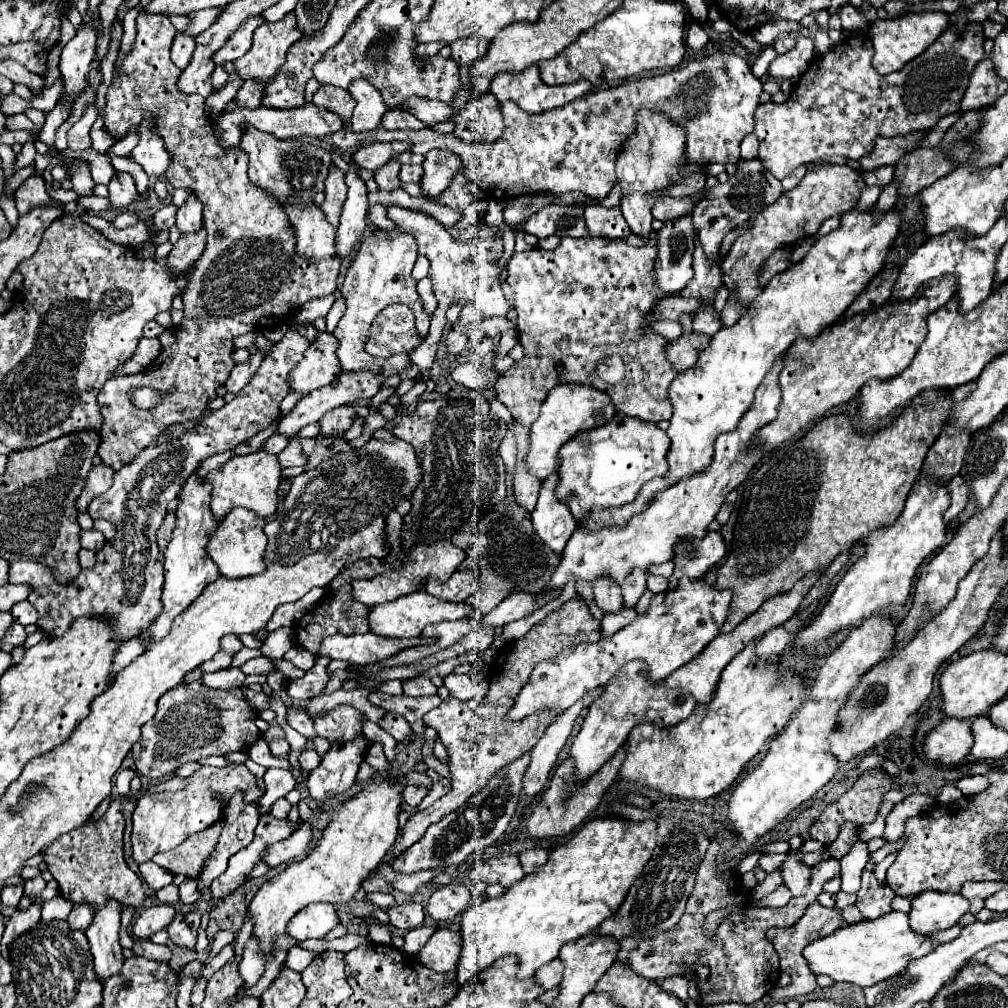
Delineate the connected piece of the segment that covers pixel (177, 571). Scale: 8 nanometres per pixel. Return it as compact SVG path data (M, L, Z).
M194 471L194 475L190 475L190 479L184 483L182 491L178 493L180 503L176 509L176 529L174 529L172 541L168 543L168 547L164 551L164 559L166 559L164 585L162 585L164 609L162 609L160 617L146 631L142 631L146 635L148 645L166 637L172 627L172 621L204 591L204 587L208 583L212 583L220 577L216 563L206 553L208 533L214 531L214 523L216 523L216 519L212 517L212 511L210 511L210 493L212 493L210 483L204 481L202 477L198 477L196 471Z

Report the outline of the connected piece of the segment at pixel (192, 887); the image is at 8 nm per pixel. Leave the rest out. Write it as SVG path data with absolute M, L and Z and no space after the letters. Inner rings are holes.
M184 879L178 885L180 891L180 903L196 903L200 899L200 891L196 887L196 879Z

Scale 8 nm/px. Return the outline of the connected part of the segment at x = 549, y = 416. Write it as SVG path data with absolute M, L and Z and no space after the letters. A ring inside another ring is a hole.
M568 383L554 387L548 393L546 401L542 403L540 417L532 425L530 449L526 453L526 463L524 463L526 469L544 481L552 471L558 469L558 451L570 437L574 437L578 431L588 431L608 423L614 417L614 413L616 409L614 403L608 399L608 395L594 387L568 385Z

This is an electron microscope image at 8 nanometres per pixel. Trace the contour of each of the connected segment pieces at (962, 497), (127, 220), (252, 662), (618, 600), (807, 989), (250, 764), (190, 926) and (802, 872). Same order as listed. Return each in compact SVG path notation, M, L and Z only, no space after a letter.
M954 477L954 479L950 481L950 485L948 485L948 491L950 491L950 499L952 499L952 503L950 503L948 511L944 513L944 521L946 521L946 523L952 521L952 519L966 507L970 489L968 489L968 485L964 483L962 477Z
M120 213L120 215L116 215L116 219L112 221L112 225L116 227L116 229L124 229L124 227L130 227L130 225L134 225L134 223L138 223L138 217L136 217L136 213Z
M262 656L250 659L240 667L245 675L260 674L267 676L274 669L275 667L269 659Z
M606 577L596 579L594 581L594 597L596 597L596 605L604 613L620 611L624 605L620 587L618 587L618 583L614 583L614 579L606 579Z
M812 901L812 903L806 907L802 919L800 919L798 923L794 923L794 927L770 929L770 931L768 931L768 939L774 943L774 949L776 949L778 955L780 955L780 971L788 973L790 979L792 979L790 985L786 985L786 987L774 987L774 989L770 991L770 997L772 997L774 1001L786 1001L786 999L792 999L792 997L808 995L808 993L812 993L812 991L818 987L818 985L816 985L816 977L814 977L814 973L812 973L810 967L808 967L808 961L802 957L802 949L804 949L808 943L812 943L814 939L820 939L820 937L826 937L826 935L834 933L834 931L836 931L838 927L842 927L842 925L846 925L846 923L842 923L842 917L840 917L840 911L838 911L838 909L826 909L826 907L822 907L818 901Z
M249 757L244 764L255 775L257 785L265 791L265 783L263 780L263 776L266 772L266 768L254 763Z
M190 911L190 913L176 913L170 927L166 927L172 943L180 947L194 947L196 945L196 931L200 925L200 913Z
M788 851L780 871L782 871L784 885L792 891L794 897L800 897L806 891L806 885L810 879L810 867L800 857L796 857L792 851Z

